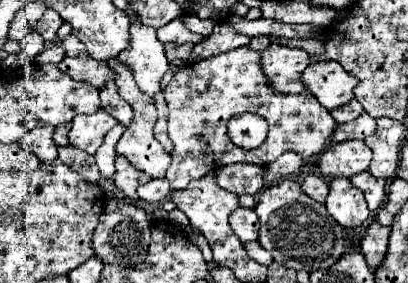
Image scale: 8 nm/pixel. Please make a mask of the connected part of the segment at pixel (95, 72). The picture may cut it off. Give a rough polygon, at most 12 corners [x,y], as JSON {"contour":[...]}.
{"contour":[[74,35],[62,45],[66,59],[58,63],[74,81],[102,89],[114,73],[94,61]]}

